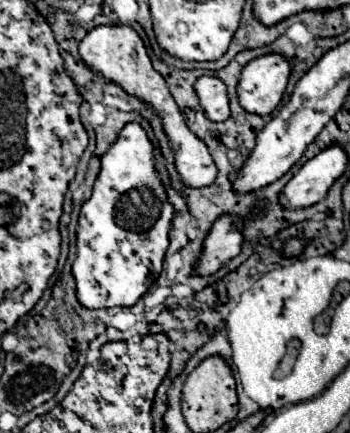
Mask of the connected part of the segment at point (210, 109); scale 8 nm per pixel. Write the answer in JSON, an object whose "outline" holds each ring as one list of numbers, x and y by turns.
{"outline":[[203,75,195,83,195,91,199,95,199,101,205,109,205,115,211,121,225,121,231,115,229,109,229,97,227,97,227,87,219,77,213,75]]}

